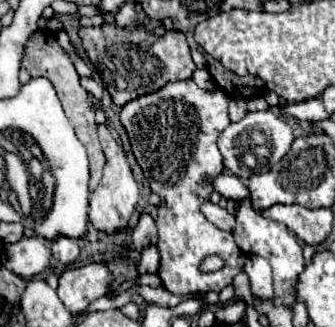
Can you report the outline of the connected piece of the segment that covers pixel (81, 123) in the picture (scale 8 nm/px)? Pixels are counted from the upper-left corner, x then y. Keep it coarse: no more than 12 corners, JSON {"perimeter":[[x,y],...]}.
{"perimeter":[[36,31],[22,67],[48,77],[90,159],[90,191],[102,179],[94,97],[54,33]]}

